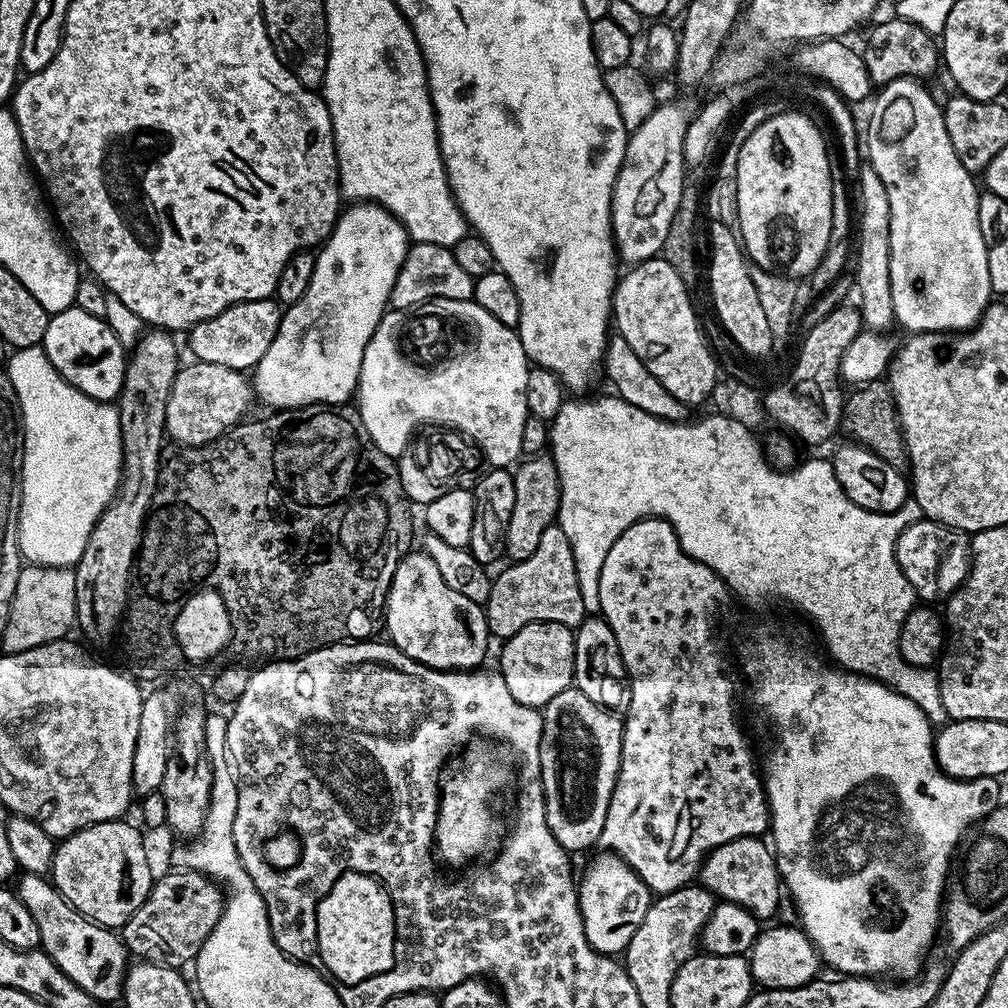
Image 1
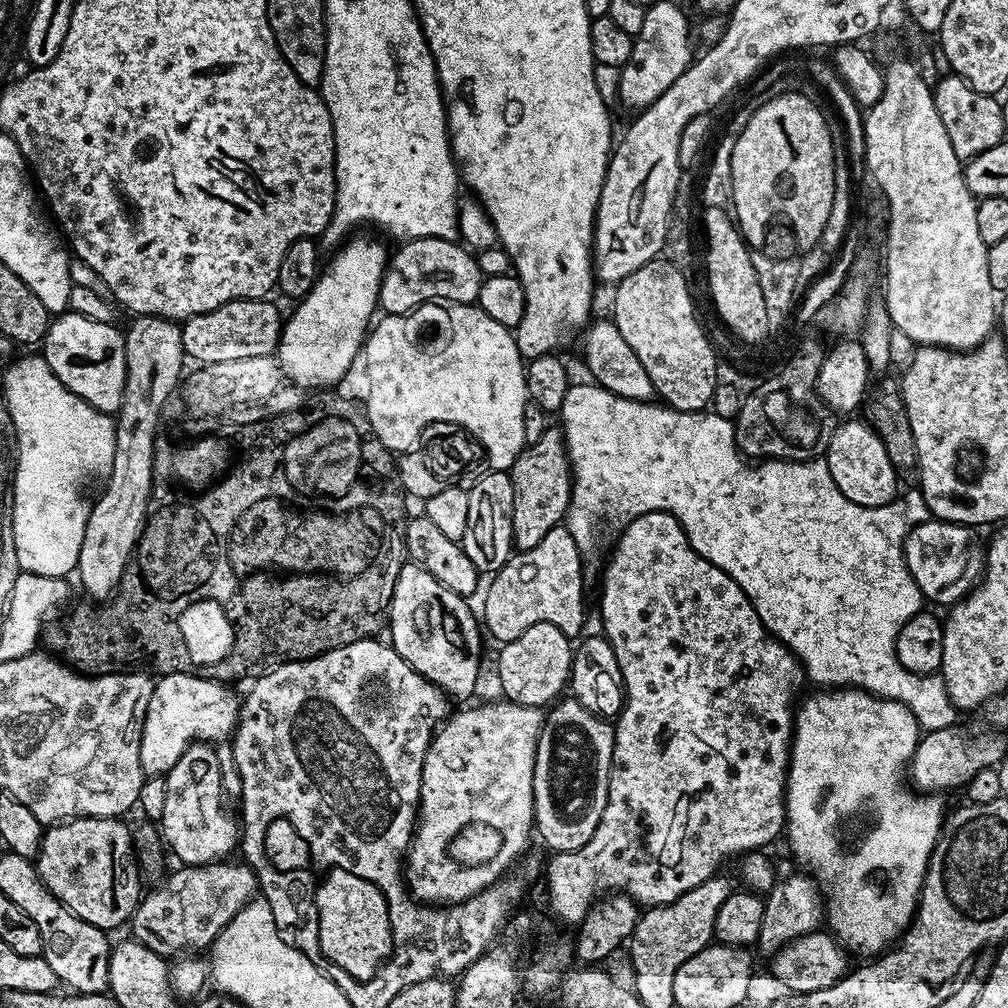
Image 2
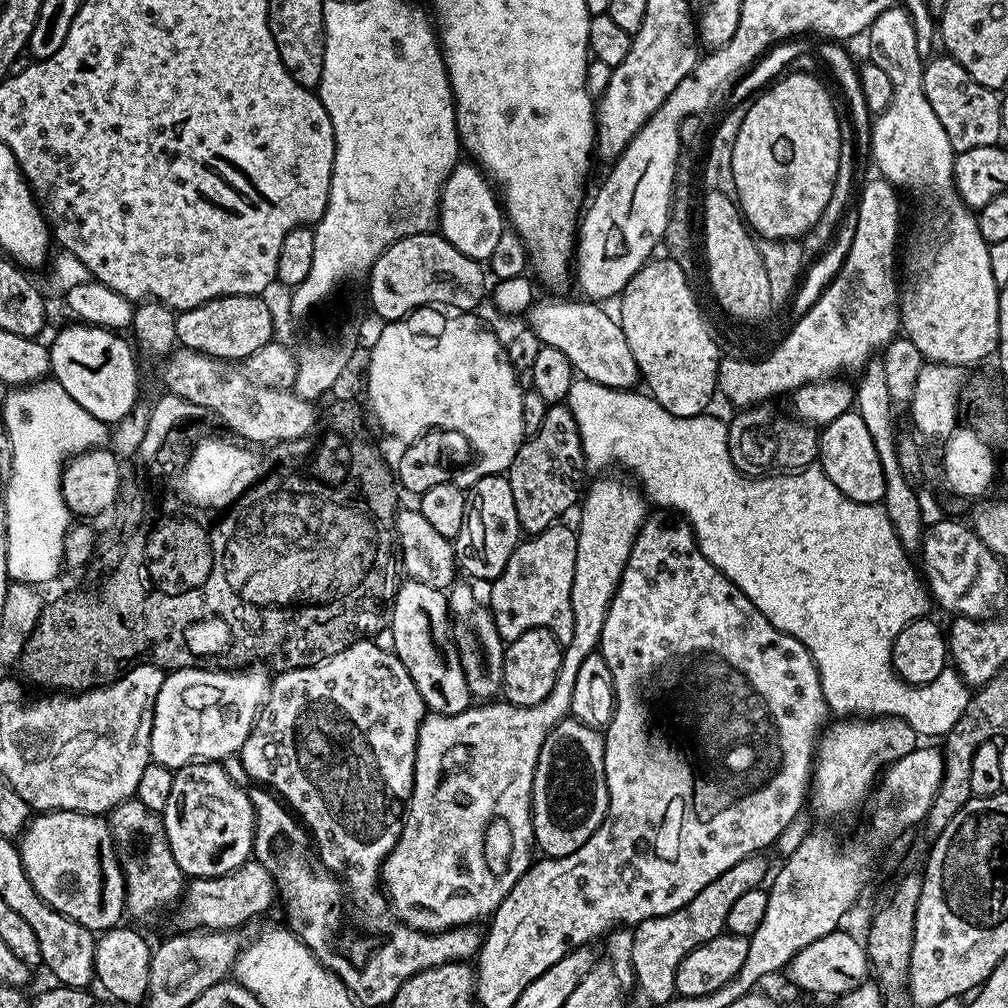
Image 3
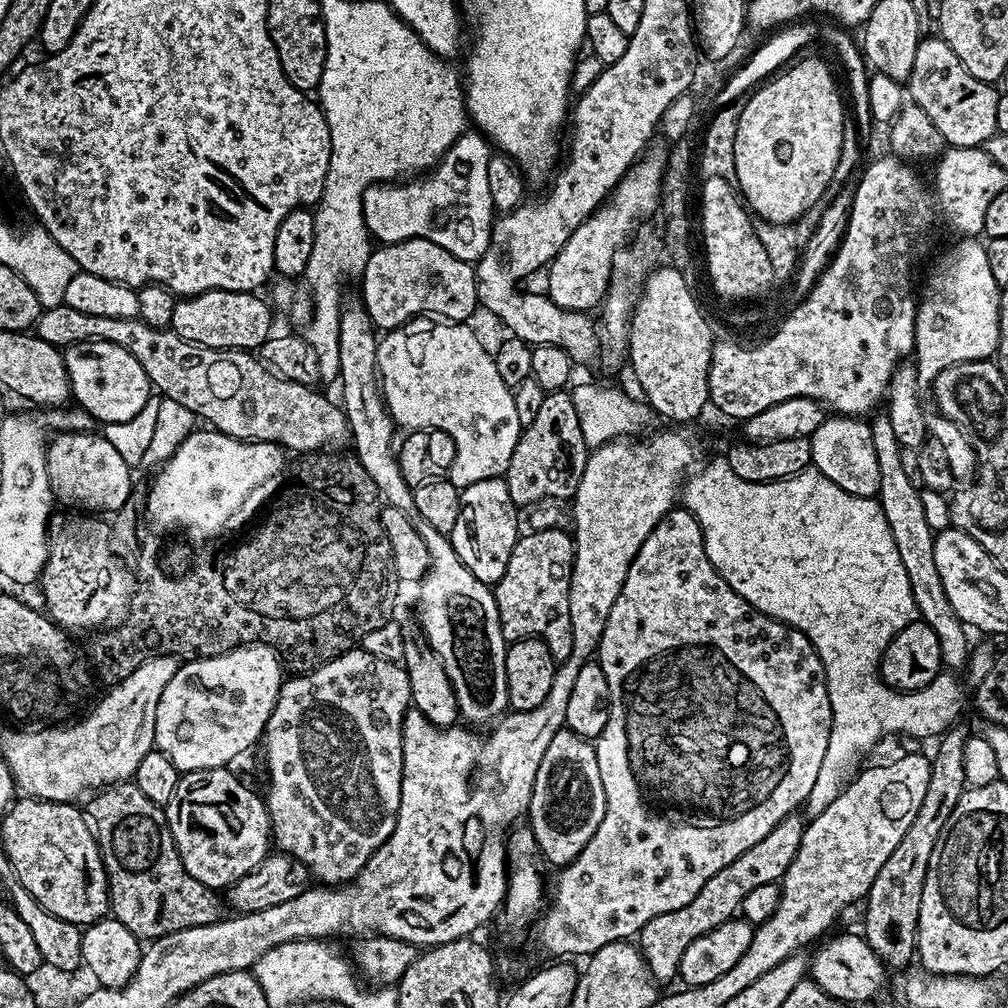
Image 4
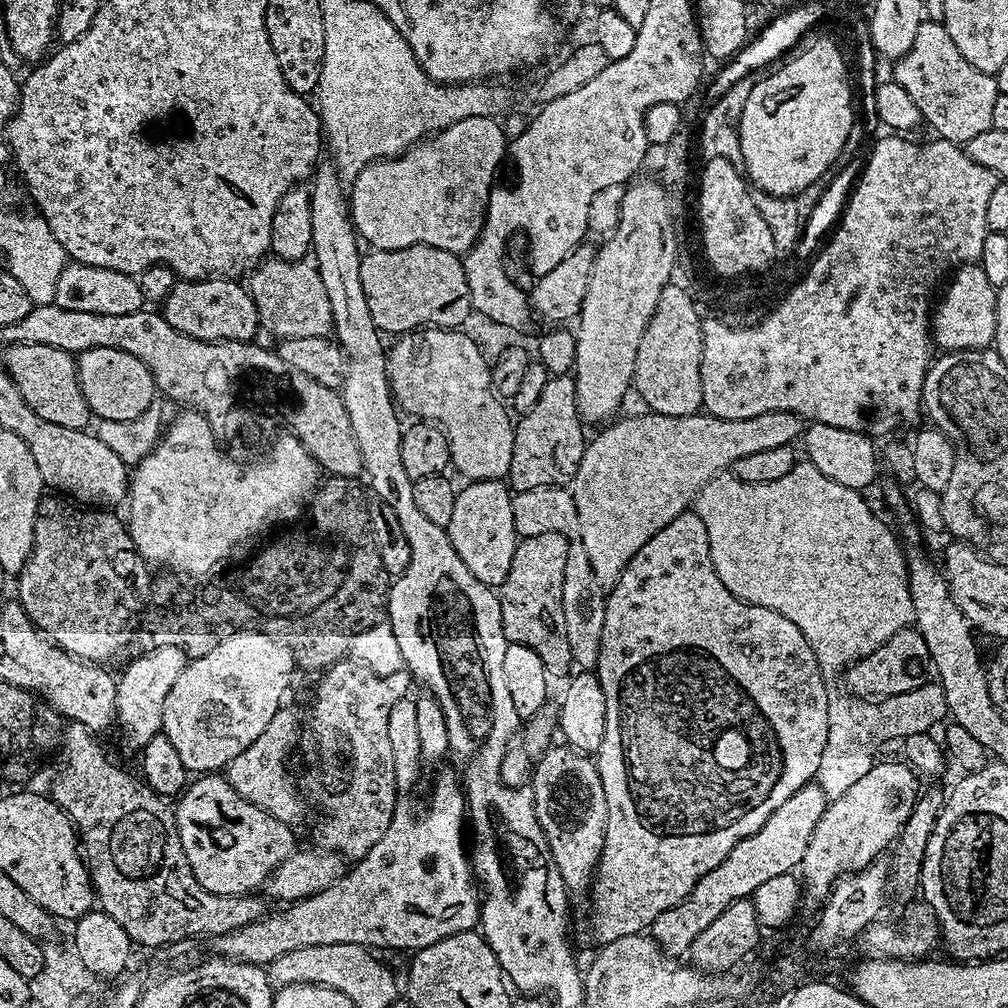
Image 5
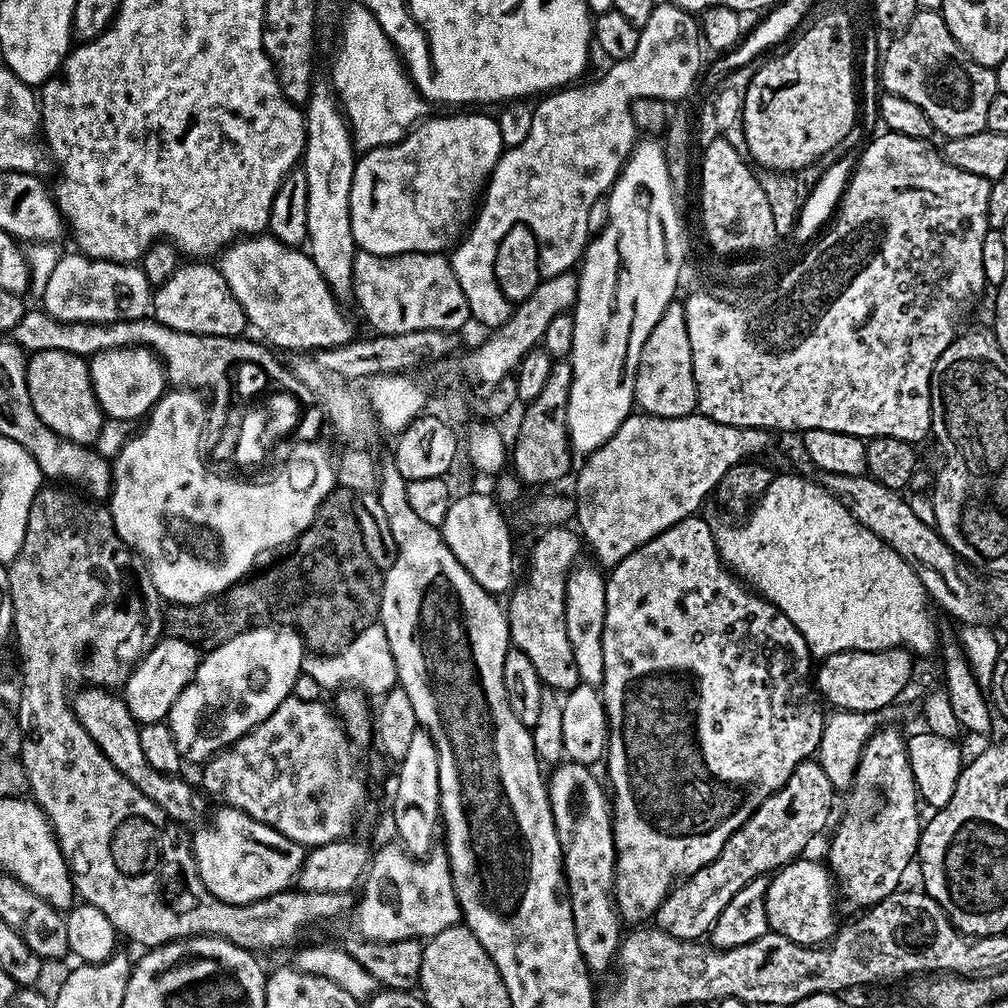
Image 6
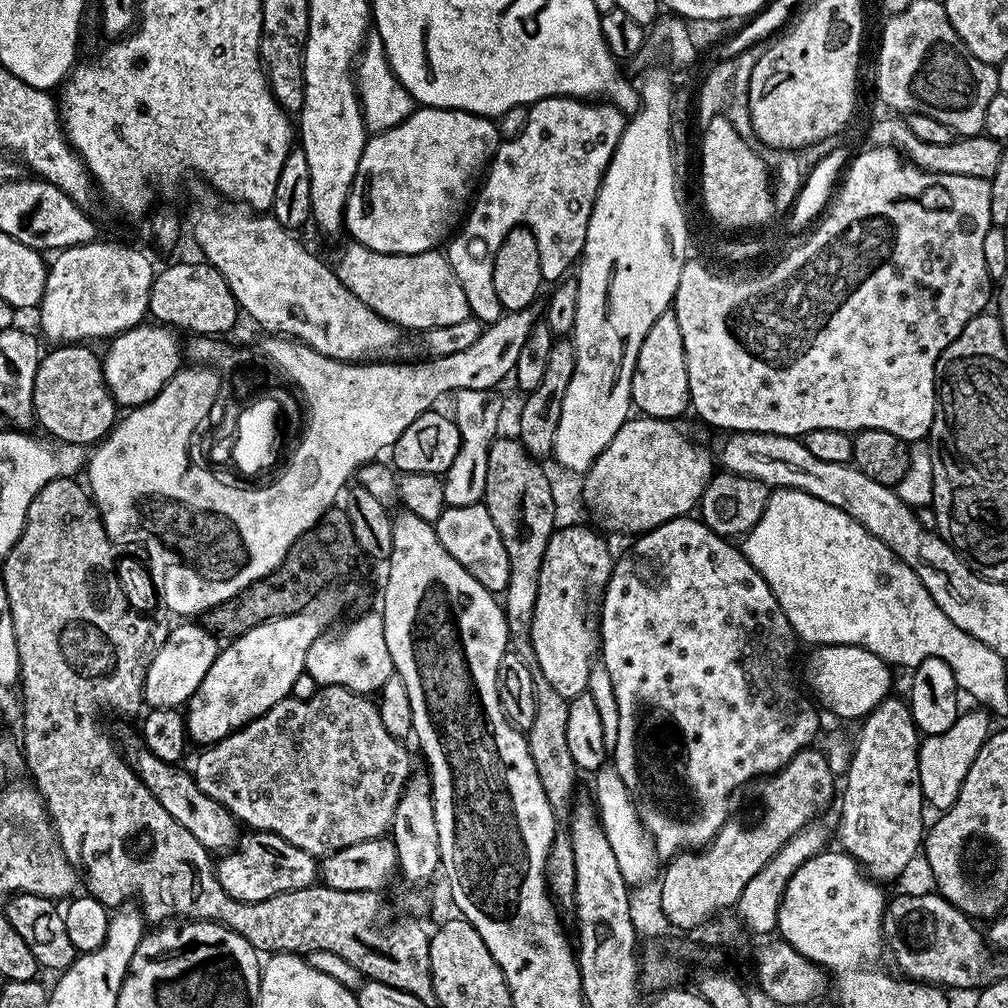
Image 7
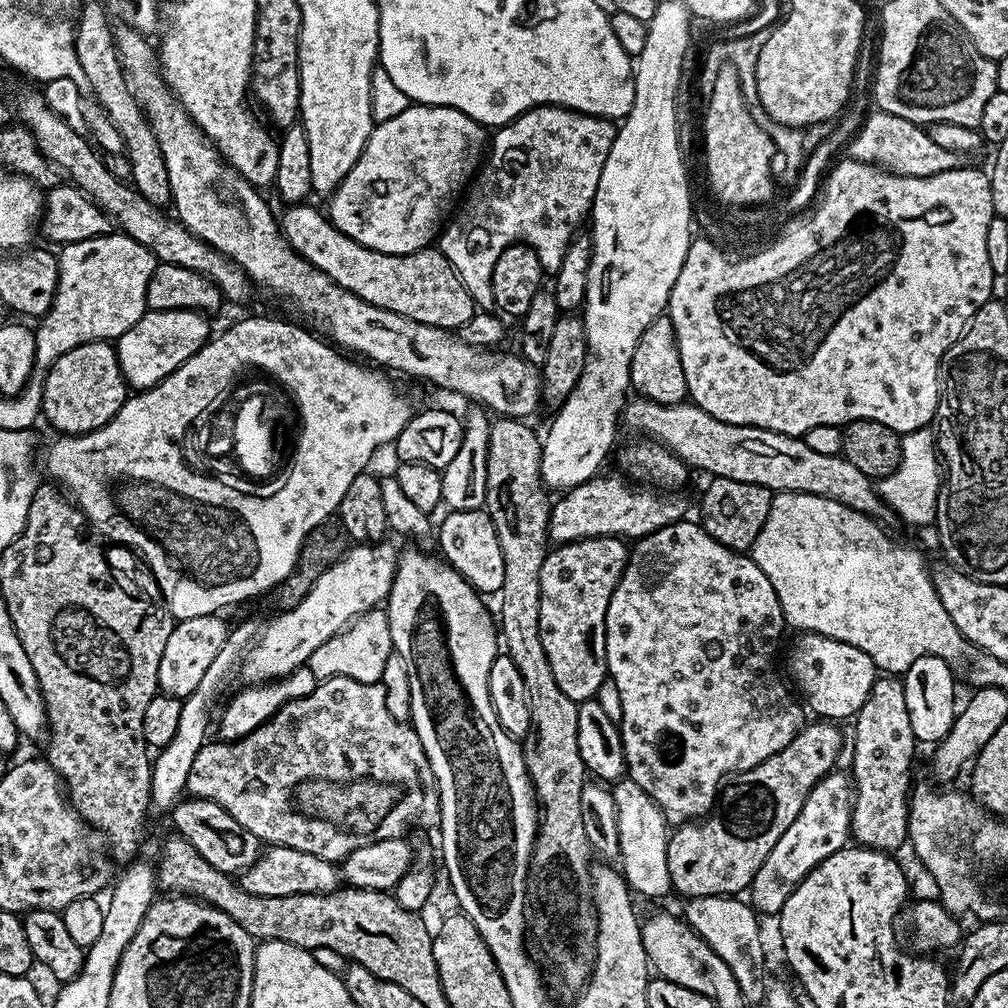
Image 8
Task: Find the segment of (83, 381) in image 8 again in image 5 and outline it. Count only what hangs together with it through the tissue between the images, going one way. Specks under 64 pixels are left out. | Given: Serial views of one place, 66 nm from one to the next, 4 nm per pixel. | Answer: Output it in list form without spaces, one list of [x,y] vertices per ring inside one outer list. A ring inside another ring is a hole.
[[[11,344],[3,349],[2,354],[2,367],[17,384],[34,414],[59,426],[78,429],[89,427],[88,419],[93,419],[94,413],[82,394],[80,375],[76,369],[78,360],[73,353],[58,350],[54,346]]]

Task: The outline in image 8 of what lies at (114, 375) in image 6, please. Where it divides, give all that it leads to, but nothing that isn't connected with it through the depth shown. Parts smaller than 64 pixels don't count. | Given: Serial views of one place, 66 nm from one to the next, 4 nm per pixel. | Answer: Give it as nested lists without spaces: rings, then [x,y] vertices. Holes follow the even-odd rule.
[[[181,308],[161,312],[145,311],[144,316],[138,318],[138,322],[134,322],[134,326],[130,326],[130,330],[126,330],[126,334],[122,334],[114,344],[116,358],[129,389],[153,388],[171,372],[178,370],[182,362],[189,360],[203,344],[208,343],[208,320],[207,315]]]

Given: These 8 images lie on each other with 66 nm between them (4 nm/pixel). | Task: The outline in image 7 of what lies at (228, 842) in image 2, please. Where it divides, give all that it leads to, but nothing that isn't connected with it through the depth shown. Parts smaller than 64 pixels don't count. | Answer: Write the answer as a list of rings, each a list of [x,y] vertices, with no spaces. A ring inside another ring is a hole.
[[[255,830],[241,835],[238,850],[221,855],[215,869],[218,882],[222,882],[222,890],[246,902],[258,902],[274,894],[309,888],[318,880],[317,857],[272,832]]]

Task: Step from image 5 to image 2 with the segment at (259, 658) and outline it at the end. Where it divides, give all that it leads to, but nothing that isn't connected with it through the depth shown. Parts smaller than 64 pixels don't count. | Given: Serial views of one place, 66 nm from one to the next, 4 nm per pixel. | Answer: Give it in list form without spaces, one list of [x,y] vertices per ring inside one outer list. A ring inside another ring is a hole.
[[[179,672],[161,676],[153,683],[140,735],[140,761],[145,777],[163,777],[194,743],[224,742],[235,733],[241,697],[236,697],[226,685],[200,675]]]

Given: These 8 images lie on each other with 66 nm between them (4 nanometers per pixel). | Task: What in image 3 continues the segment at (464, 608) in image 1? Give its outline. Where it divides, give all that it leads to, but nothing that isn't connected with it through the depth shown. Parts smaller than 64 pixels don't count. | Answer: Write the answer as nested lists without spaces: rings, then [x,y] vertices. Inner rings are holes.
[[[405,579],[392,603],[391,651],[406,666],[418,694],[422,694],[424,707],[438,716],[456,716],[470,706],[470,693],[466,674],[460,665],[460,653],[450,639],[450,609],[448,596],[432,584]]]

